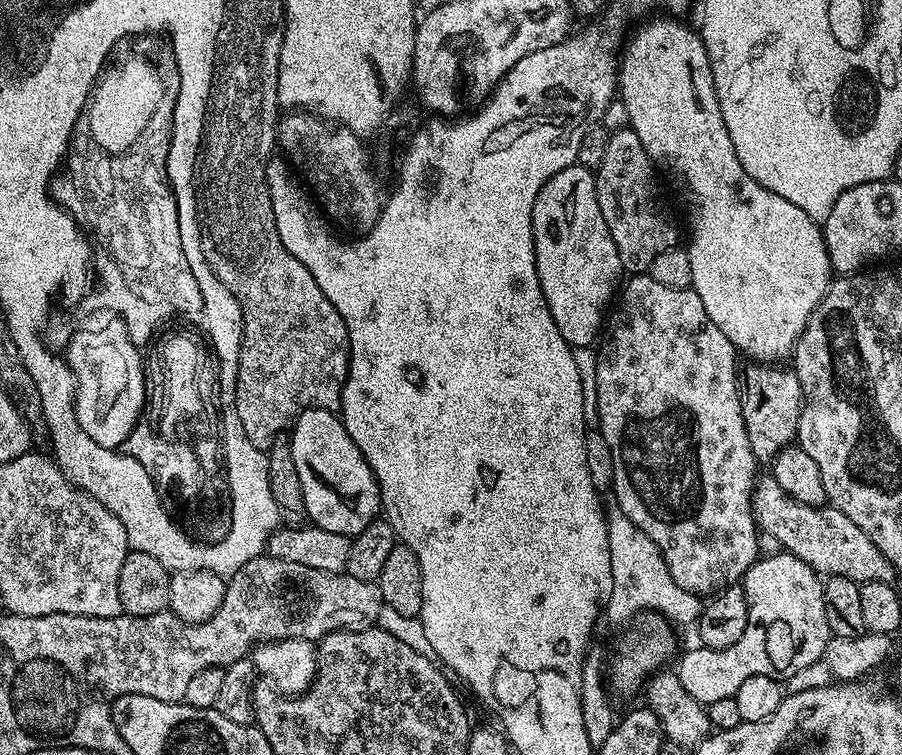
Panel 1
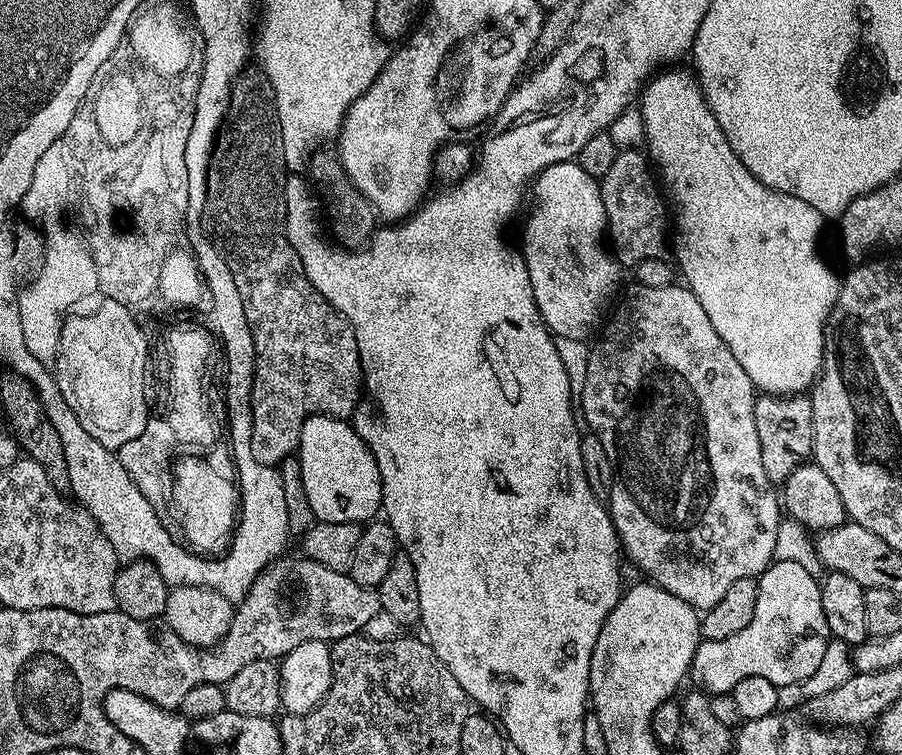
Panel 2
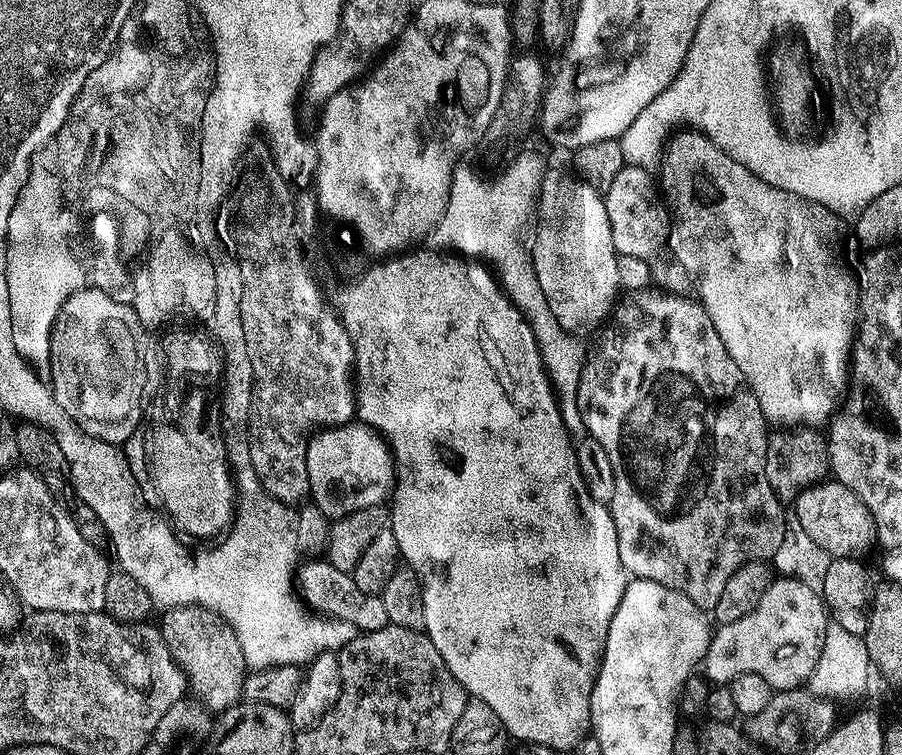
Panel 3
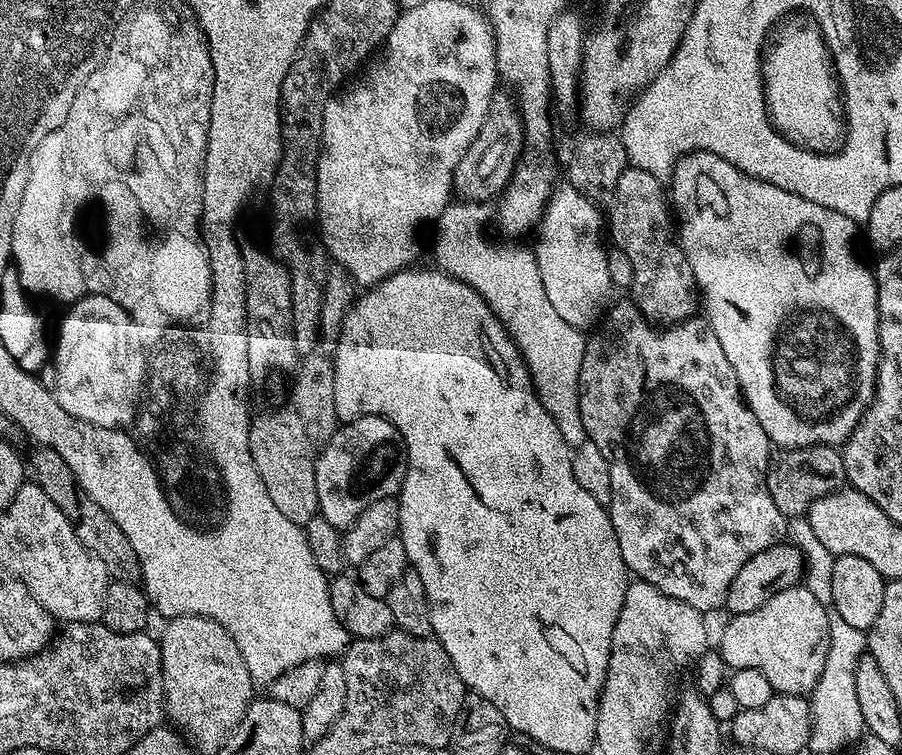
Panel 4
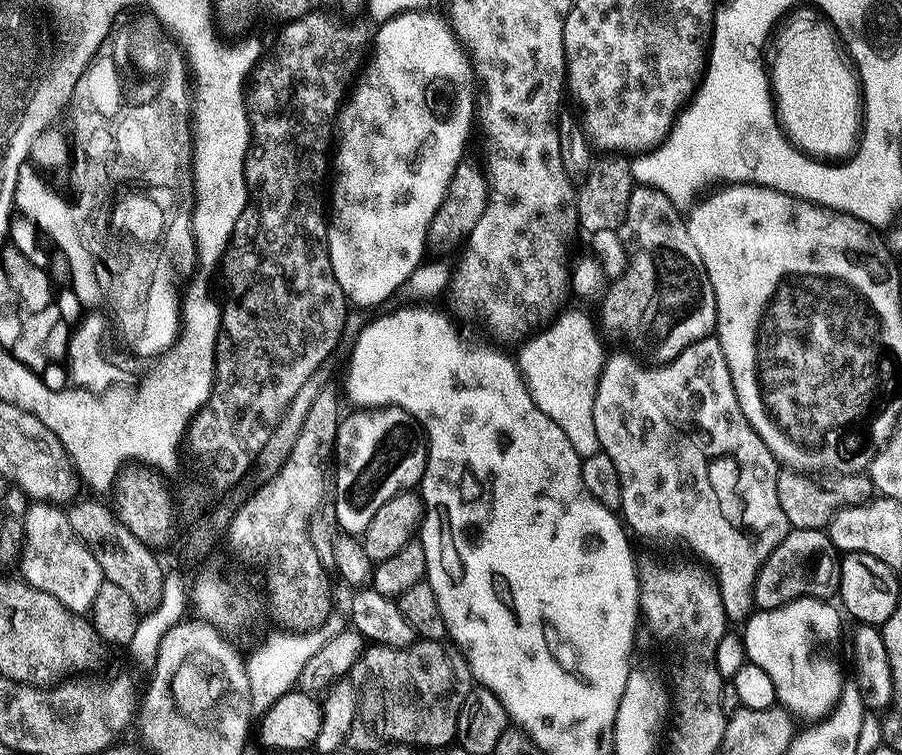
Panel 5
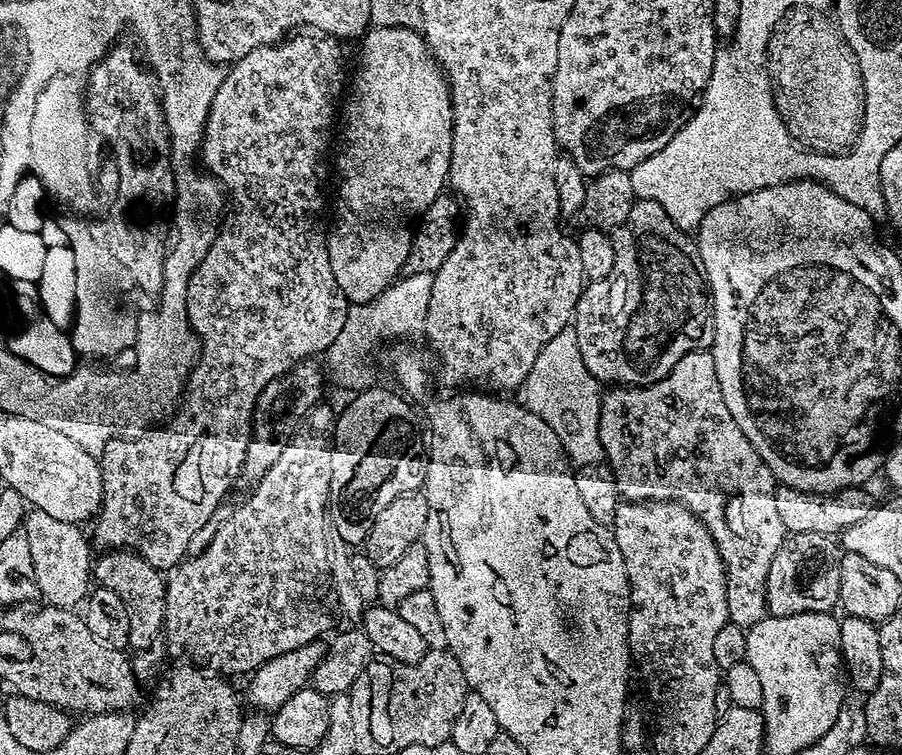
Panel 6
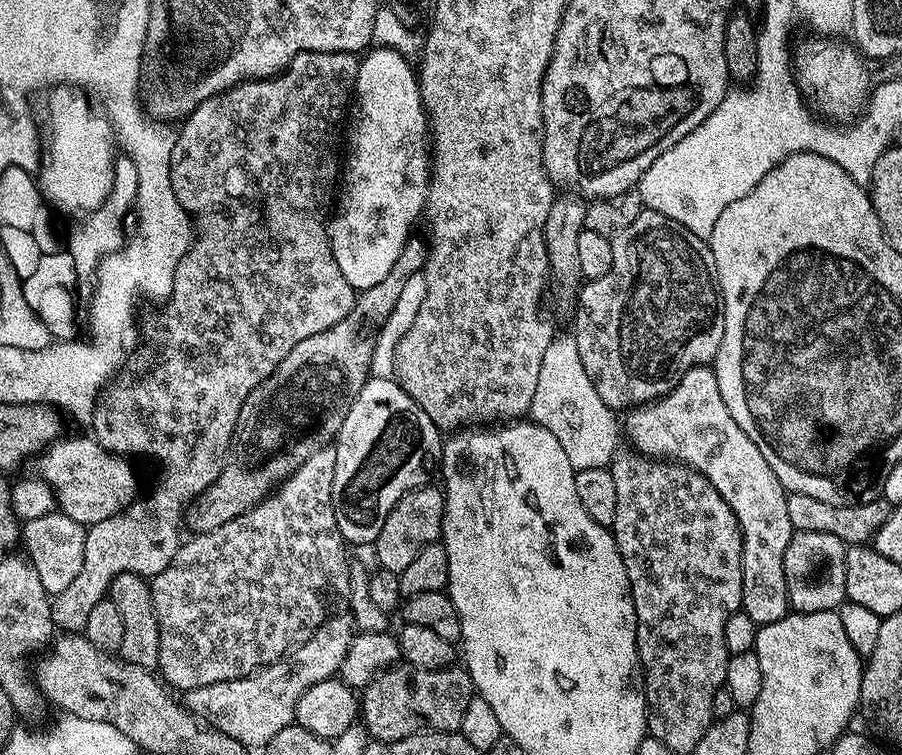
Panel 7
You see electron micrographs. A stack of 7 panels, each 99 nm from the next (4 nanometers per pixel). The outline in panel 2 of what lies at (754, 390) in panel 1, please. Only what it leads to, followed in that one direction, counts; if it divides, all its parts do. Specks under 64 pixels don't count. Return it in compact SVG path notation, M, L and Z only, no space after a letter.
M757 395L754 427L758 430L758 446L762 450L762 470L766 470L766 478L774 486L783 485L784 479L799 464L809 463L812 456L812 401L807 395Z

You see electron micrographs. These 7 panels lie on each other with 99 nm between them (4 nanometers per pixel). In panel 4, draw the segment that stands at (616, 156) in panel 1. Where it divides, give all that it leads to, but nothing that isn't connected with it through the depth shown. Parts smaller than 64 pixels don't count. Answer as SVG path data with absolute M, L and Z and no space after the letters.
M627 167L622 178L618 178L618 186L610 194L616 199L612 204L612 213L607 213L606 228L612 231L611 243L622 249L626 258L630 258L630 266L634 266L634 278L630 289L631 299L640 308L640 313L656 326L680 324L683 320L693 319L702 304L700 289L696 287L694 270L690 270L690 262L684 249L674 239L674 216L670 211L670 200L661 177L650 174L641 168Z

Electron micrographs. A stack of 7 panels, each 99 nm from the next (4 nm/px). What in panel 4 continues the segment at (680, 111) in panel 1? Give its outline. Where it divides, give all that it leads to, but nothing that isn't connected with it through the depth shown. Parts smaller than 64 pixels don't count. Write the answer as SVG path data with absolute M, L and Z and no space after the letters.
M713 152L684 153L676 161L670 183L670 204L678 221L678 243L690 262L690 270L694 270L703 311L708 311L707 322L718 342L722 342L722 350L730 366L734 366L734 374L740 383L740 394L750 410L754 410L754 418L758 418L762 430L766 430L769 441L777 449L809 448L815 444L843 445L872 403L876 394L876 367L880 365L880 311L876 273L869 265L867 268L848 245L852 240L852 231L858 228L857 221L846 218L846 214L838 214L838 210L826 210L826 206L818 206L818 202L806 202L806 198L798 198L798 194L790 194L770 182L747 176L726 162L726 158L718 158L718 154Z

